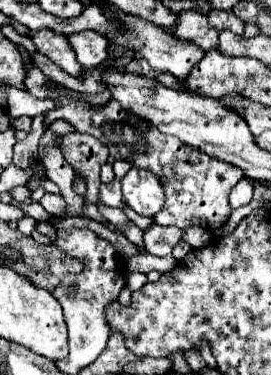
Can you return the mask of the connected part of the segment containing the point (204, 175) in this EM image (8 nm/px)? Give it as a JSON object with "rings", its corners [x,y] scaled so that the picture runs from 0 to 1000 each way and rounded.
{"rings":[[[210,221],[196,227],[196,237],[181,237],[173,259],[210,280],[196,296],[181,296],[181,323],[240,317],[284,349],[328,355],[380,376],[402,392],[402,413],[417,424],[476,429],[491,435],[491,445],[550,451],[587,472],[616,536],[601,541],[594,563],[565,579],[579,600],[646,600],[668,611],[734,600],[764,616],[793,616],[823,605],[823,595],[845,584],[845,515],[867,499],[867,488],[897,472],[882,445],[779,419],[734,397],[712,397],[653,365],[601,360],[587,344],[565,344],[565,333],[550,333],[520,312],[446,291],[446,280],[432,280],[432,269],[417,264],[387,280],[336,280],[321,264],[299,259],[299,248],[225,232]]]}

